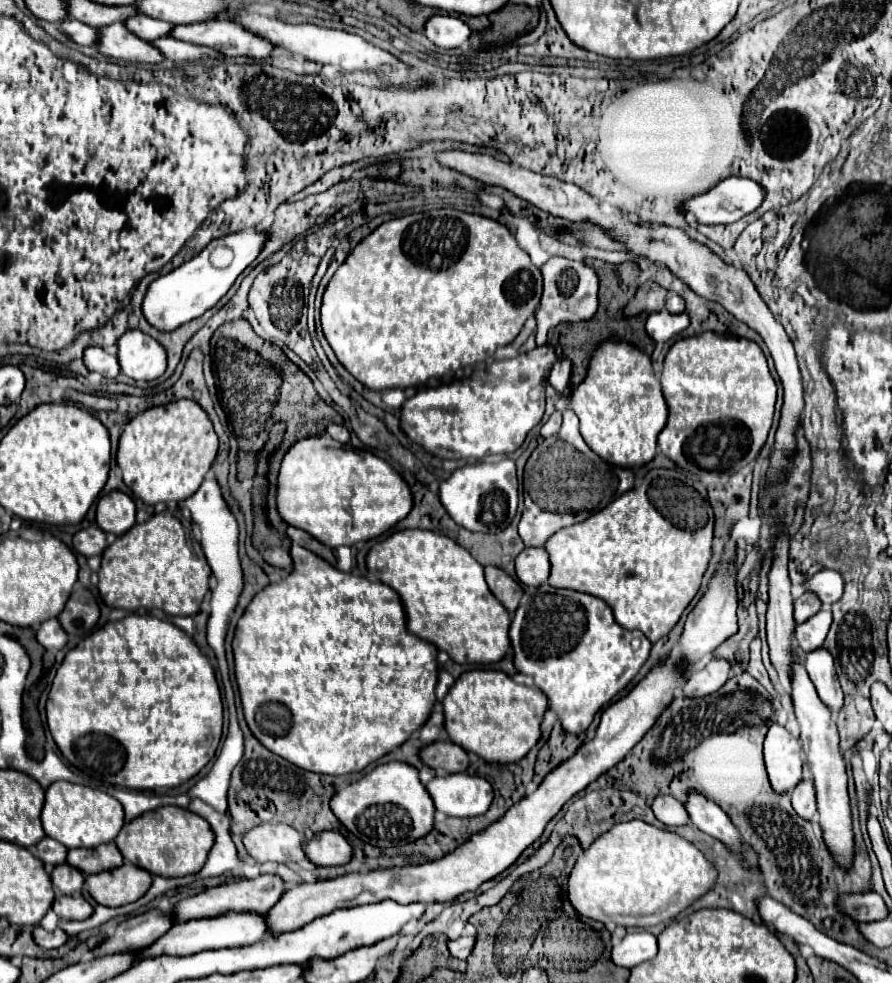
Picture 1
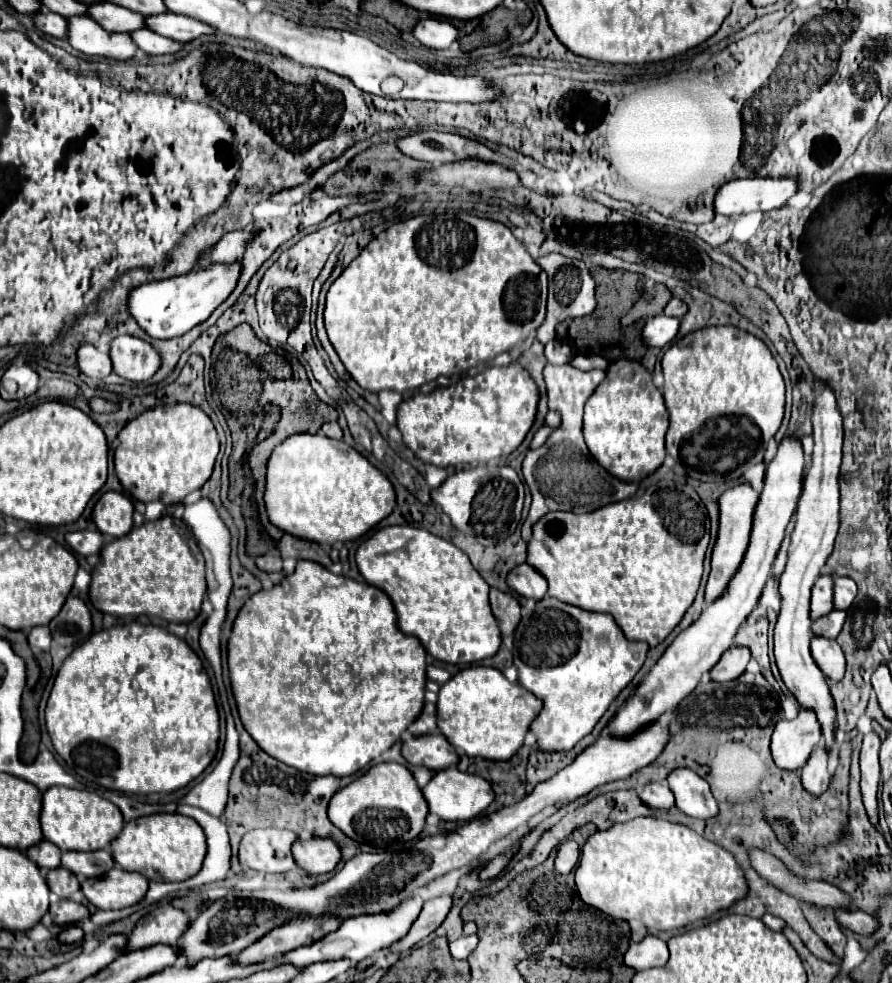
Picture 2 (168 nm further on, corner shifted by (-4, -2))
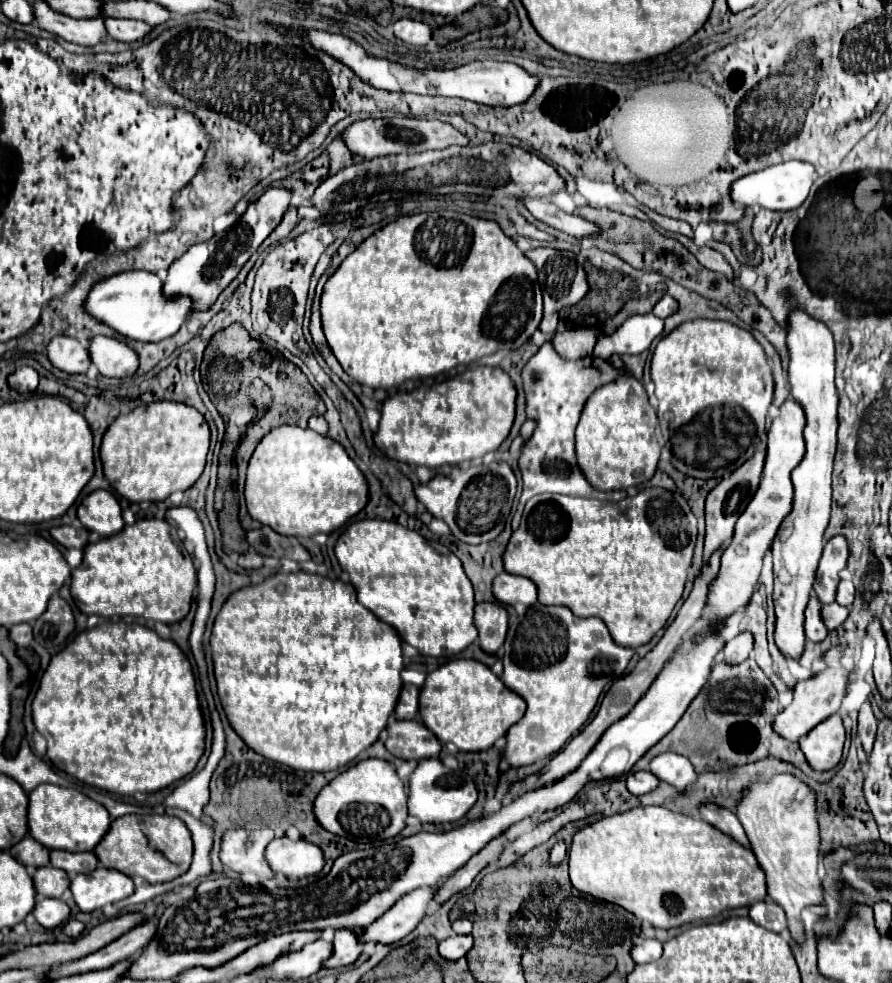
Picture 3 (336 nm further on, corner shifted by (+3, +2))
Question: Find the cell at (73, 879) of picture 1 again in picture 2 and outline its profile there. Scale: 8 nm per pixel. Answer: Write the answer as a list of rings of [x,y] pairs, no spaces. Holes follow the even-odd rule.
[[[65,868],[49,870],[49,874],[47,874],[47,884],[49,884],[51,892],[55,892],[55,894],[61,896],[61,898],[69,898],[71,894],[75,894],[75,892],[81,890],[77,876],[71,874],[71,872],[65,870]]]

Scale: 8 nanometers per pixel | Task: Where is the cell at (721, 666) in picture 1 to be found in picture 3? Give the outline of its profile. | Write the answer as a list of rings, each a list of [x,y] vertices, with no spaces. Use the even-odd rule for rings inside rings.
[[[748,632],[738,634],[736,638],[732,638],[730,642],[726,642],[724,646],[724,660],[730,664],[740,664],[742,660],[746,660],[752,654],[754,648],[754,638]]]

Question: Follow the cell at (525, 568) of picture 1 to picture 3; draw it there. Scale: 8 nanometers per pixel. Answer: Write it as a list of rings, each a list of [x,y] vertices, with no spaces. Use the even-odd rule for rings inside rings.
[[[502,572],[494,578],[492,584],[494,600],[504,606],[532,606],[536,604],[536,586],[532,580],[522,576],[512,576],[508,572]]]

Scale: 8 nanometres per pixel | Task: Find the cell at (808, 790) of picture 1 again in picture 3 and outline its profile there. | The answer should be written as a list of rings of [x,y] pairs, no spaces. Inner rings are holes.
[[[832,714],[808,732],[800,742],[800,748],[814,770],[830,770],[840,762],[844,740],[846,730],[842,718],[840,714]]]

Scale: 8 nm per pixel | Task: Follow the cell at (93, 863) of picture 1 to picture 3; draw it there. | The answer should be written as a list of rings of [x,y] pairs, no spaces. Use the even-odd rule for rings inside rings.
[[[52,850],[50,852],[50,864],[54,868],[60,868],[68,872],[70,876],[74,874],[88,874],[96,870],[98,858],[94,852],[66,852],[66,850]]]

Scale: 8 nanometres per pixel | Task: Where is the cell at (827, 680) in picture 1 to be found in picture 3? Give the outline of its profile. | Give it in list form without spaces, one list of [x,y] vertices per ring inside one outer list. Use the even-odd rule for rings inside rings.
[[[816,594],[810,596],[810,602],[806,606],[806,622],[804,622],[804,630],[806,630],[806,636],[812,640],[812,642],[822,642],[828,634],[826,626],[824,626],[824,620],[820,616],[820,600],[816,598]]]

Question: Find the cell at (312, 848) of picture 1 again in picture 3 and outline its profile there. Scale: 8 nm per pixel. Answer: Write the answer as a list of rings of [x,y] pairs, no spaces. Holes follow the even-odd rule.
[[[288,836],[274,838],[264,854],[268,866],[290,880],[316,876],[324,866],[322,850],[306,842],[304,838],[300,840],[290,840]]]

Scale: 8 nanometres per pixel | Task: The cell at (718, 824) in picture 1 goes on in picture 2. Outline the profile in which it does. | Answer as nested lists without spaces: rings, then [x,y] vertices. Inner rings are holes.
[[[681,768],[681,770],[673,770],[667,778],[671,792],[675,794],[675,802],[677,808],[691,816],[691,818],[699,818],[699,820],[711,820],[717,818],[719,814],[719,806],[707,786],[707,782],[695,774],[693,770]]]

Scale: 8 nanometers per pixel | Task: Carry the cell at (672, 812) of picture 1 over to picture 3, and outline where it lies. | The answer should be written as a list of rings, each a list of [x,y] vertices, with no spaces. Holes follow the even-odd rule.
[[[640,770],[640,772],[630,772],[626,776],[626,788],[634,794],[634,796],[642,796],[652,792],[658,786],[658,778],[652,776],[648,770]]]

